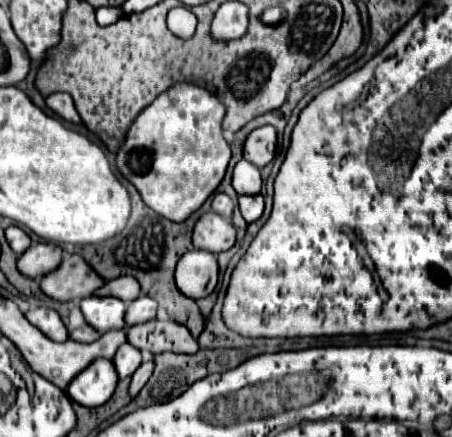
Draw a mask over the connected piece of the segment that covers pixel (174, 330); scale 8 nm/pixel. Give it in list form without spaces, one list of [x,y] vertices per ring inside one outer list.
[[[148,321],[142,325],[134,325],[128,329],[130,345],[138,347],[140,351],[150,353],[198,353],[200,345],[190,335],[190,331],[184,325],[178,325],[174,321]]]

